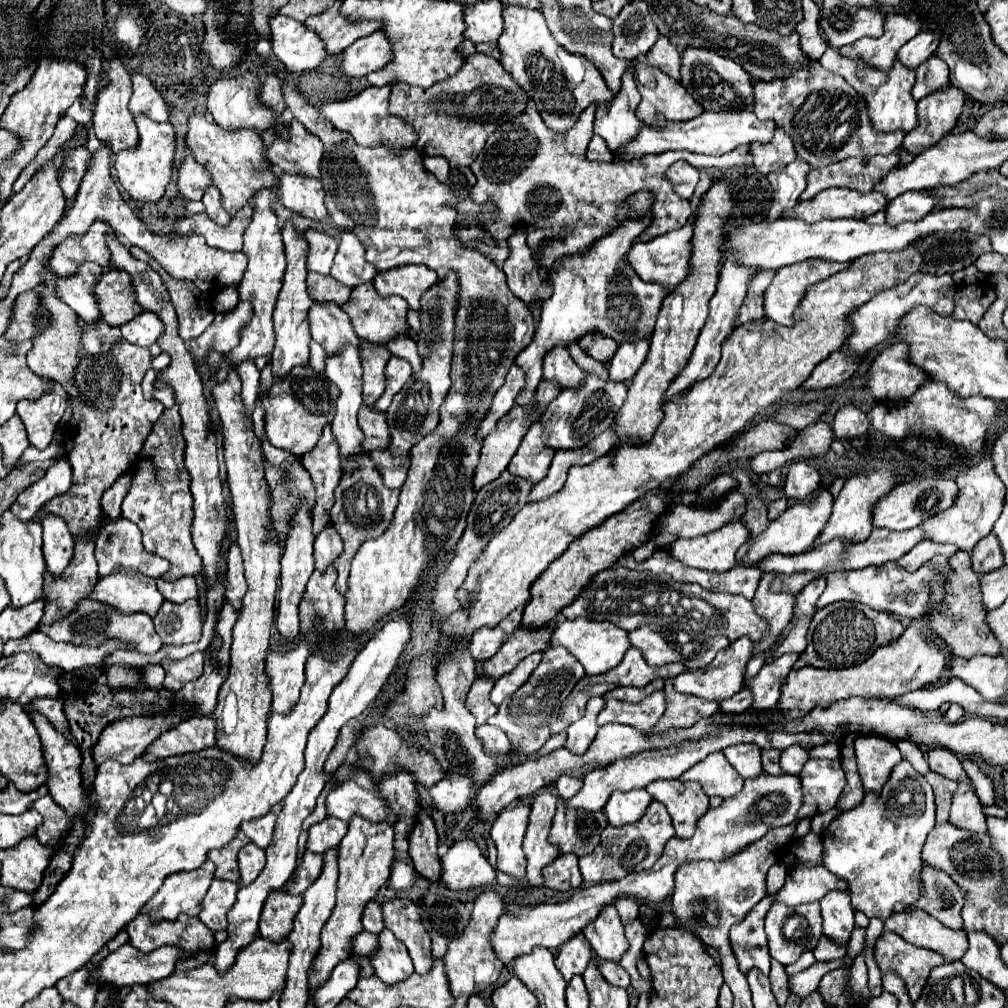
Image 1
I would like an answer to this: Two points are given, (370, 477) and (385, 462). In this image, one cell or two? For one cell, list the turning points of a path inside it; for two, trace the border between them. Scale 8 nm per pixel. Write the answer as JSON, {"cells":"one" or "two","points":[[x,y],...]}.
{"cells":"two","points":[[369,453],[376,465],[376,470],[382,476],[384,486],[391,489],[401,489]]}

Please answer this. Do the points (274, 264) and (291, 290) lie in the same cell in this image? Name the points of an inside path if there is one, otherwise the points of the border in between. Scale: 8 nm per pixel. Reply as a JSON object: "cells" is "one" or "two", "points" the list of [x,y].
{"cells":"two","points":[[270,358],[275,348],[273,309],[283,284],[287,266],[281,231]]}

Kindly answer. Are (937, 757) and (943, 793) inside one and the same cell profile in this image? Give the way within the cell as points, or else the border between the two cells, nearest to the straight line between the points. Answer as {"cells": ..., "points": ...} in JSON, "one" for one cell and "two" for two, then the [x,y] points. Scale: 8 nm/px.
{"cells":"two","points":[[929,771],[937,772],[938,774],[941,774],[942,776],[945,776],[950,780],[955,780],[959,783]]}

